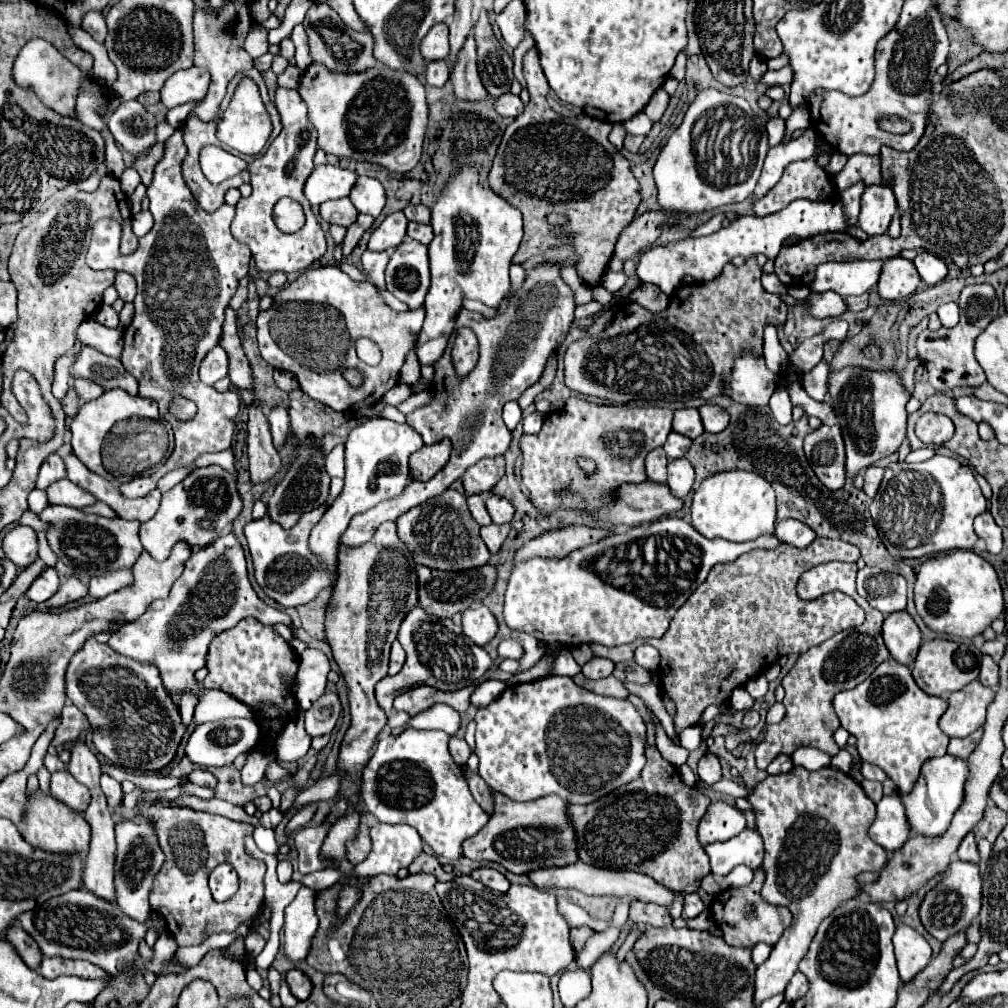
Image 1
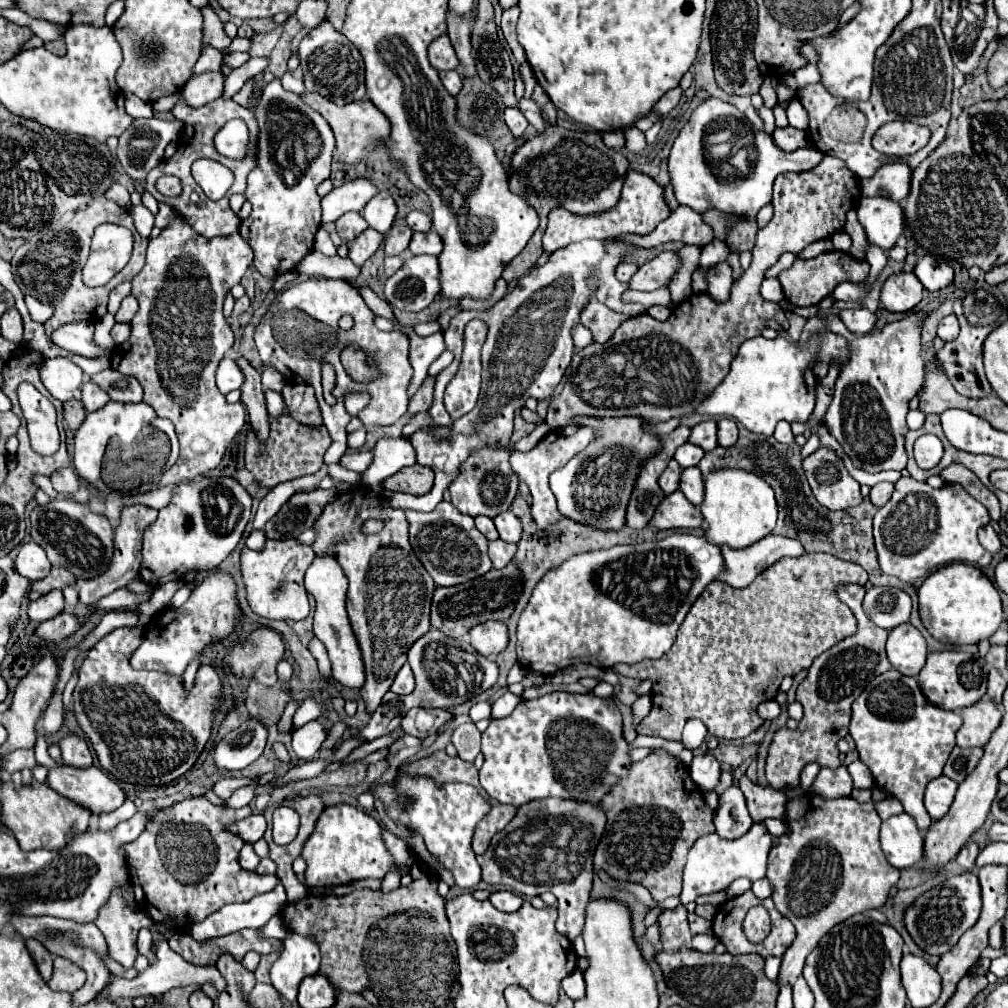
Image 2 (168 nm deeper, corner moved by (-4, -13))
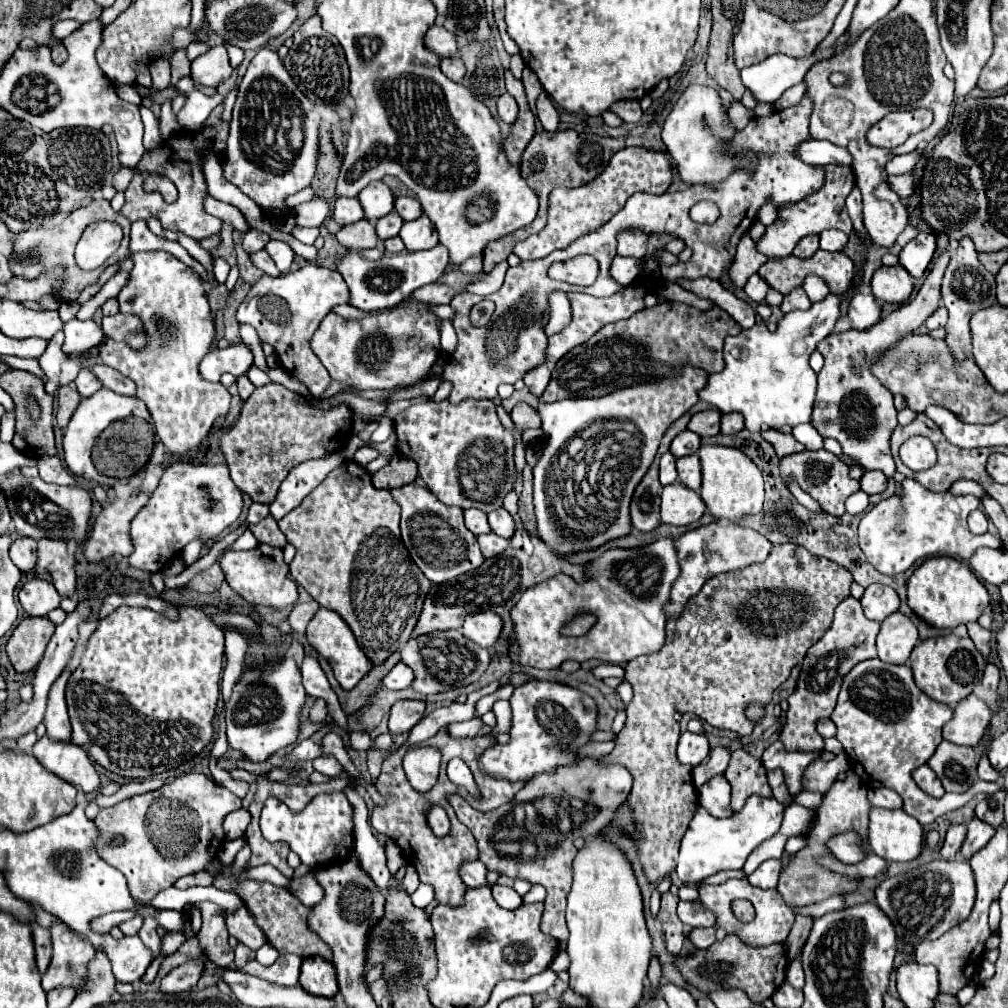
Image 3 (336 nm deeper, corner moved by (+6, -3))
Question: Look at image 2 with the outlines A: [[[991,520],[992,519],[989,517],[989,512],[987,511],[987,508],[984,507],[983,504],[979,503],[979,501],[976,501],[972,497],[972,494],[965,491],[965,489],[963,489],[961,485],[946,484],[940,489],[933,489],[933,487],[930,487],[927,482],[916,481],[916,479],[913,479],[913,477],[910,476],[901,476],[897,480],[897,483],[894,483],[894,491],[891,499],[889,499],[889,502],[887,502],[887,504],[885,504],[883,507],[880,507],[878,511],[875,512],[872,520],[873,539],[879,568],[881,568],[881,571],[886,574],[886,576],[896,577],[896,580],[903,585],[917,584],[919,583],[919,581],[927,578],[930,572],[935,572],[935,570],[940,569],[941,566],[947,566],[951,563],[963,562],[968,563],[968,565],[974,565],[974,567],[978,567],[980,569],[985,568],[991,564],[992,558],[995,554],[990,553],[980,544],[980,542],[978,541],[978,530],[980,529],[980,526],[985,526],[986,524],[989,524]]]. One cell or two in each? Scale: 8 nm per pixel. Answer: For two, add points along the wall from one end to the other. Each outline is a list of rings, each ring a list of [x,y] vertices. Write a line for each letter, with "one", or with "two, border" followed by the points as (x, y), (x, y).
A: one

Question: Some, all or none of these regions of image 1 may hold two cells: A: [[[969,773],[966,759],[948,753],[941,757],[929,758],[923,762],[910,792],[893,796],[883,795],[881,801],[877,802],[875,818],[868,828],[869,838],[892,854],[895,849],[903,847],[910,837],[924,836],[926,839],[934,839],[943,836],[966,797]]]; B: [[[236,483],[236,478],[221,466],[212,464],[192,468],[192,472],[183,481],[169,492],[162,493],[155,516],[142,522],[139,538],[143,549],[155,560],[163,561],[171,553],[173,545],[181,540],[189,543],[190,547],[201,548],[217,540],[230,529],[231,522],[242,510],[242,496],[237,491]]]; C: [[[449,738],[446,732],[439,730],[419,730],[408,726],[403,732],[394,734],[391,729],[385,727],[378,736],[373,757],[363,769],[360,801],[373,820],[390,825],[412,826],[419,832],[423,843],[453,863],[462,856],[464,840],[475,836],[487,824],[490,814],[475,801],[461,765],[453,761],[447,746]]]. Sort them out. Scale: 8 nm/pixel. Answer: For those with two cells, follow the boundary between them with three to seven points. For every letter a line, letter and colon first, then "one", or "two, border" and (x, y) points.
A: two, border (899, 793), (898, 796), (904, 808), (910, 836)
B: one
C: one

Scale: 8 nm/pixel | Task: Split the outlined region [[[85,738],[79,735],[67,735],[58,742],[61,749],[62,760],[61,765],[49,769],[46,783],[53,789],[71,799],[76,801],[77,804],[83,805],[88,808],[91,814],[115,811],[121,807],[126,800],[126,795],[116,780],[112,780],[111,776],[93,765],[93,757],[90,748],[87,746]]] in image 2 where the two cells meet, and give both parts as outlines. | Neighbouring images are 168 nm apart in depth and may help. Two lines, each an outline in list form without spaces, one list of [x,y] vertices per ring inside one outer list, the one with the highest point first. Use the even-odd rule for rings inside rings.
[[[67,735],[58,742],[61,749],[61,763],[76,768],[88,768],[93,766],[93,757],[85,738],[79,735]]]
[[[61,763],[49,769],[46,783],[63,797],[88,808],[91,814],[115,811],[126,800],[118,782],[95,765],[76,768]]]

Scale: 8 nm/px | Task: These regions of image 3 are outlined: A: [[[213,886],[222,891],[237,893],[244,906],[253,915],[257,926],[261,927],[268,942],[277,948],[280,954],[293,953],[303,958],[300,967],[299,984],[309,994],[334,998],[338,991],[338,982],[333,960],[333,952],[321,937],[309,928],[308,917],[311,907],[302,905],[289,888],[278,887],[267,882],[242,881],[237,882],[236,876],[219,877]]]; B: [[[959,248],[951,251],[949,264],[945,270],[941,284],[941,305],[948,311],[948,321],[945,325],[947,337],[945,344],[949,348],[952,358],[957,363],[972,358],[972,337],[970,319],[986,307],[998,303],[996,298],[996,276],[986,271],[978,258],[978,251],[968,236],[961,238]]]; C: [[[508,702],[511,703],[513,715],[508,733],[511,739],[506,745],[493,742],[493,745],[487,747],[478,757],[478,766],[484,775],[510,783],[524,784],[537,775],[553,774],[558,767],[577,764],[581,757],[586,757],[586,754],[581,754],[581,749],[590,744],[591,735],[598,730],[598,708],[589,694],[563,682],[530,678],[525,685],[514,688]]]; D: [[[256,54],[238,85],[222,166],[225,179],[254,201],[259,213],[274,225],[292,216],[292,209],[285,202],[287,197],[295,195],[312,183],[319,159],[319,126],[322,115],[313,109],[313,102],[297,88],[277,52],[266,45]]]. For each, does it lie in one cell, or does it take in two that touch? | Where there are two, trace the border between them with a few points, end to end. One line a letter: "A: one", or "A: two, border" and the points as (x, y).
A: two, border (303, 958), (318, 955), (331, 962)
B: one
C: one
D: one

